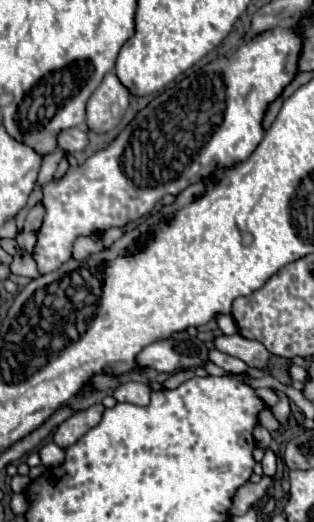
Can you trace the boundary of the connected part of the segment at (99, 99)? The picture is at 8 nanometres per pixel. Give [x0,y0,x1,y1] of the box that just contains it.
[87,72,129,134]

